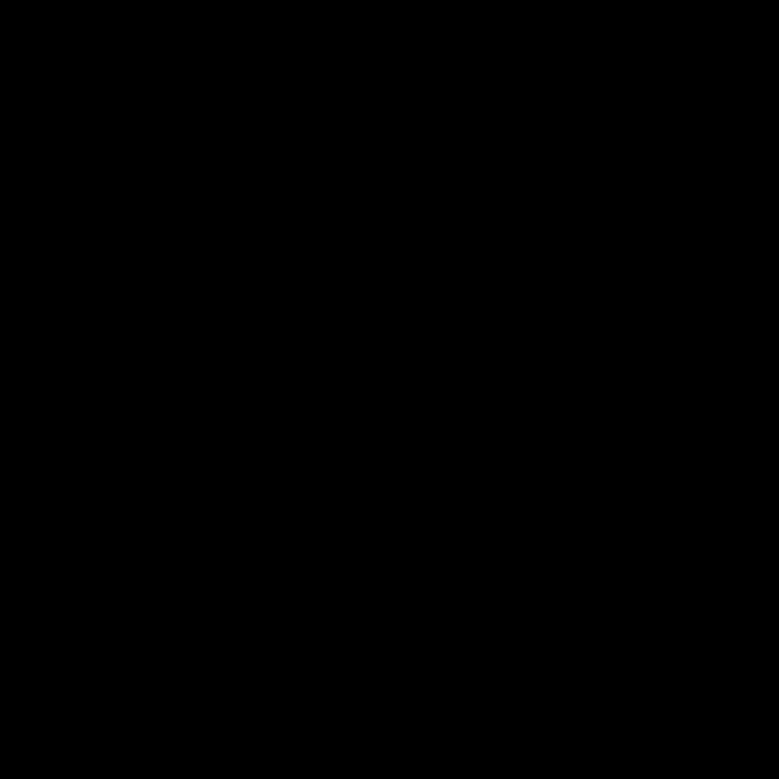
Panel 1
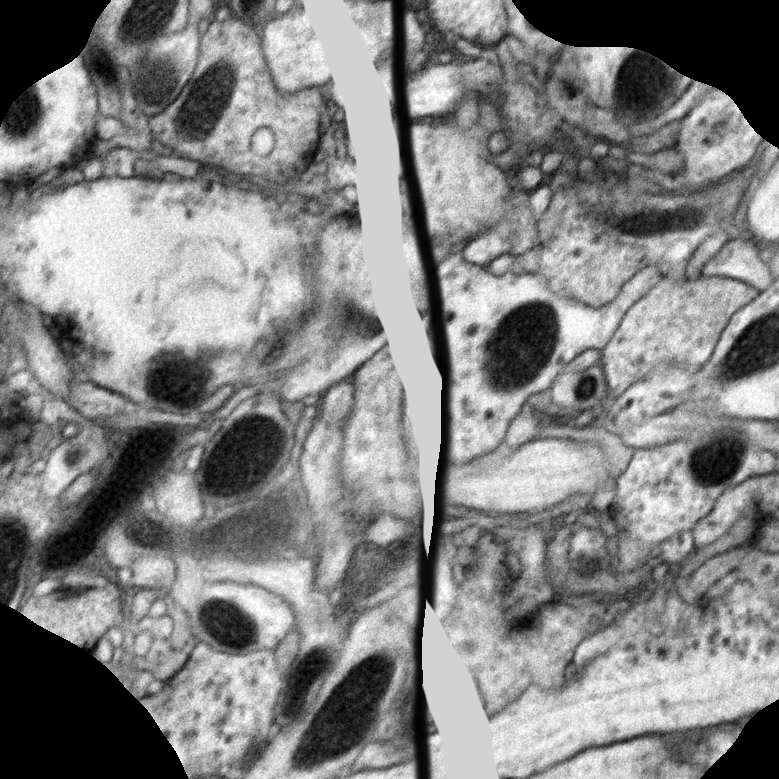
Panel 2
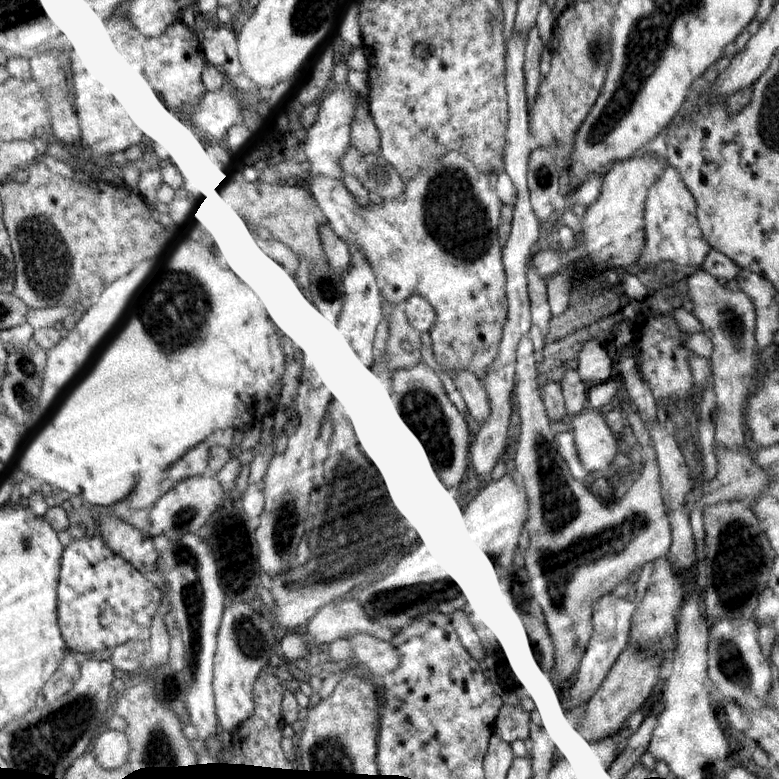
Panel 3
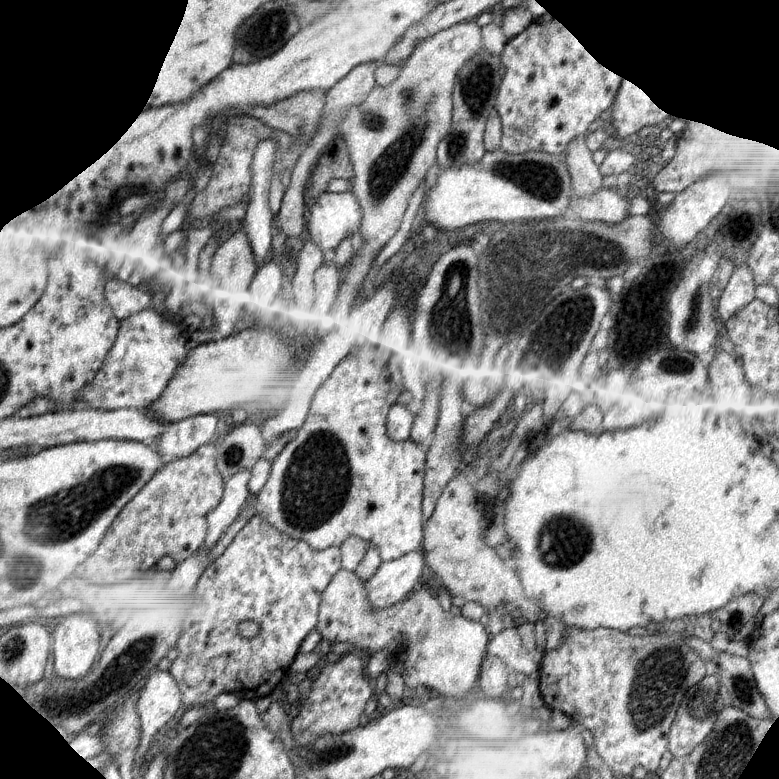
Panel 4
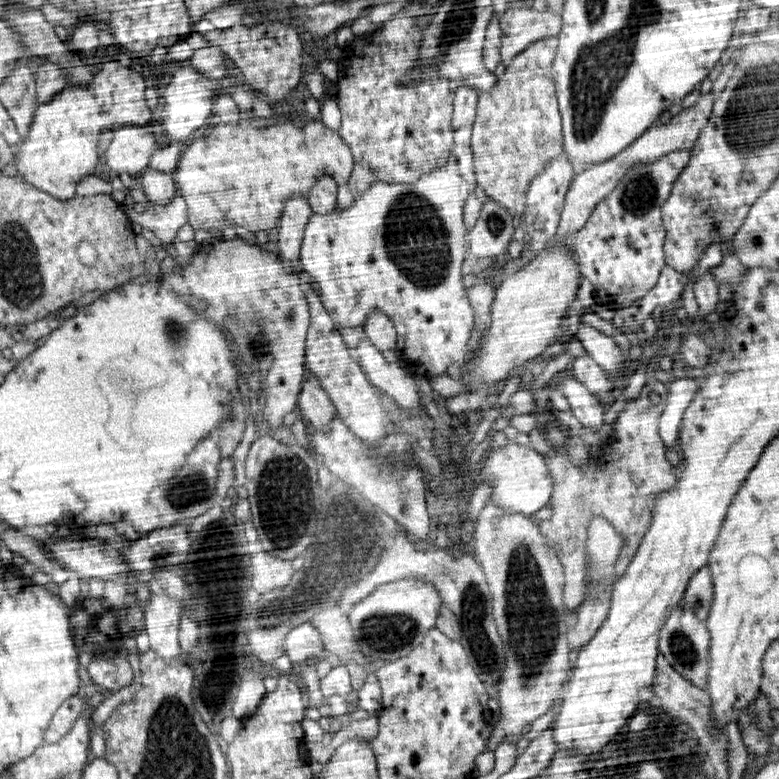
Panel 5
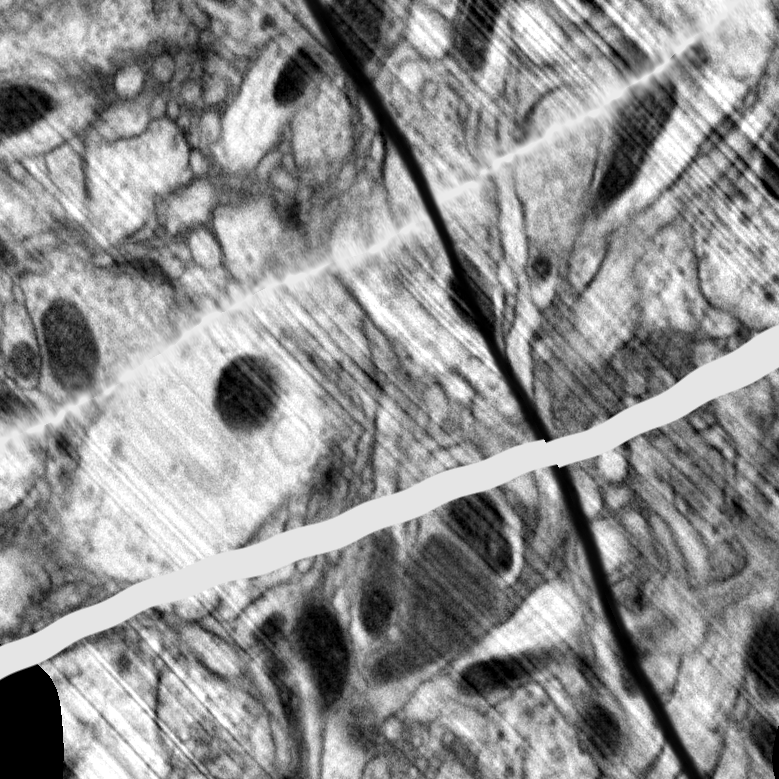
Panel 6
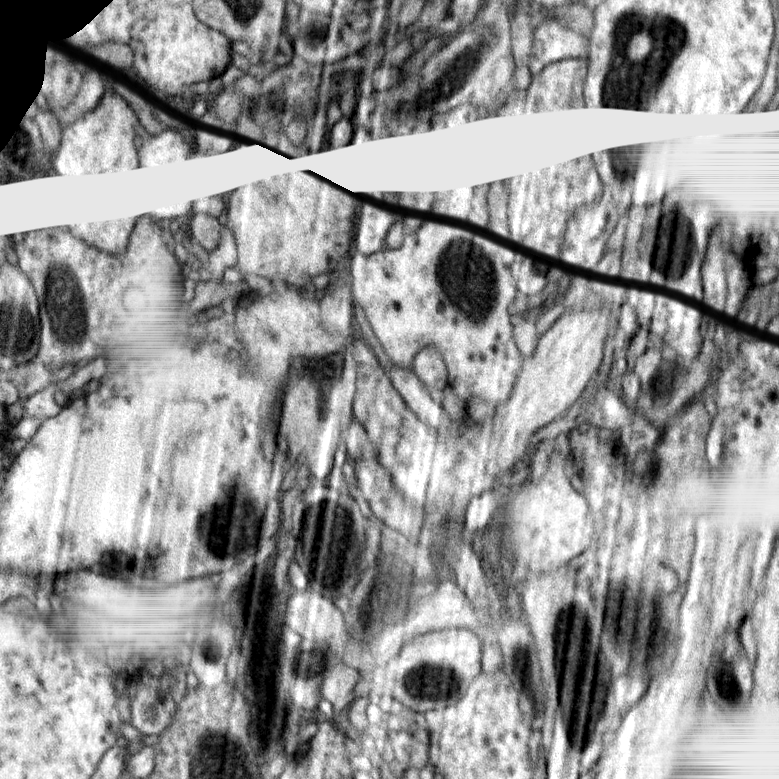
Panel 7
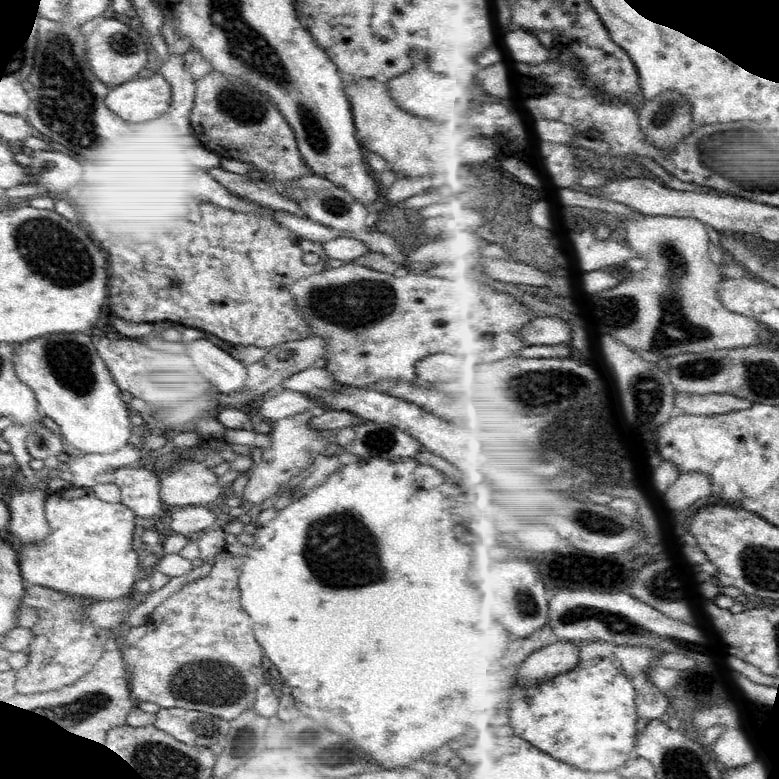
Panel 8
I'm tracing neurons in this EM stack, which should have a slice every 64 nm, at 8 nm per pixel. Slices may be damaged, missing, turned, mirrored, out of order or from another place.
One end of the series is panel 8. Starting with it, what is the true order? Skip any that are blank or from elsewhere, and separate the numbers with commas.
8, 3, 6, 4, 5, 2, 7

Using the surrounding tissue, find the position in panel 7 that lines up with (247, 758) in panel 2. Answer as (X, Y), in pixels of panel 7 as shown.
(538, 774)

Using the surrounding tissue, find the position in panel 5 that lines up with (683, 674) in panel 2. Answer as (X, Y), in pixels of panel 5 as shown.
(754, 377)

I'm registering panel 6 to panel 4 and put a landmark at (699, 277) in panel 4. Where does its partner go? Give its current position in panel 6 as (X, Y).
(297, 718)

